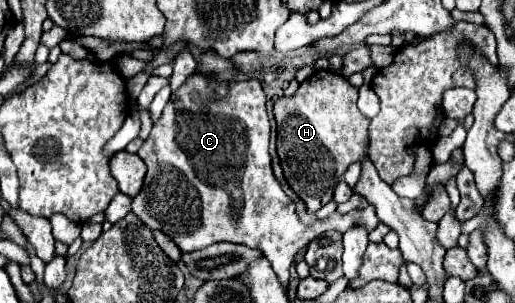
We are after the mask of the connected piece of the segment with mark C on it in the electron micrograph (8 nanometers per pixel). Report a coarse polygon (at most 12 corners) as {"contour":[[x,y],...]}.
{"contour":[[191,74],[137,152],[133,212],[181,252],[259,248],[287,286],[327,230],[271,170],[257,80]]}

